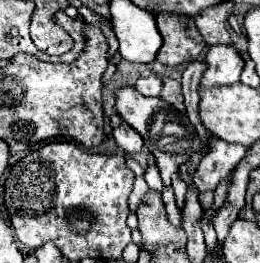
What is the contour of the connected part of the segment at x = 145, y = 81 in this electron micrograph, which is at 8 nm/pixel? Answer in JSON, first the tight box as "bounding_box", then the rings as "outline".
{"bounding_box":[135,74,163,96],"outline":[[[151,74],[149,78],[139,78],[135,82],[135,90],[143,96],[159,96],[163,84],[161,84],[161,78],[157,74]]]}

